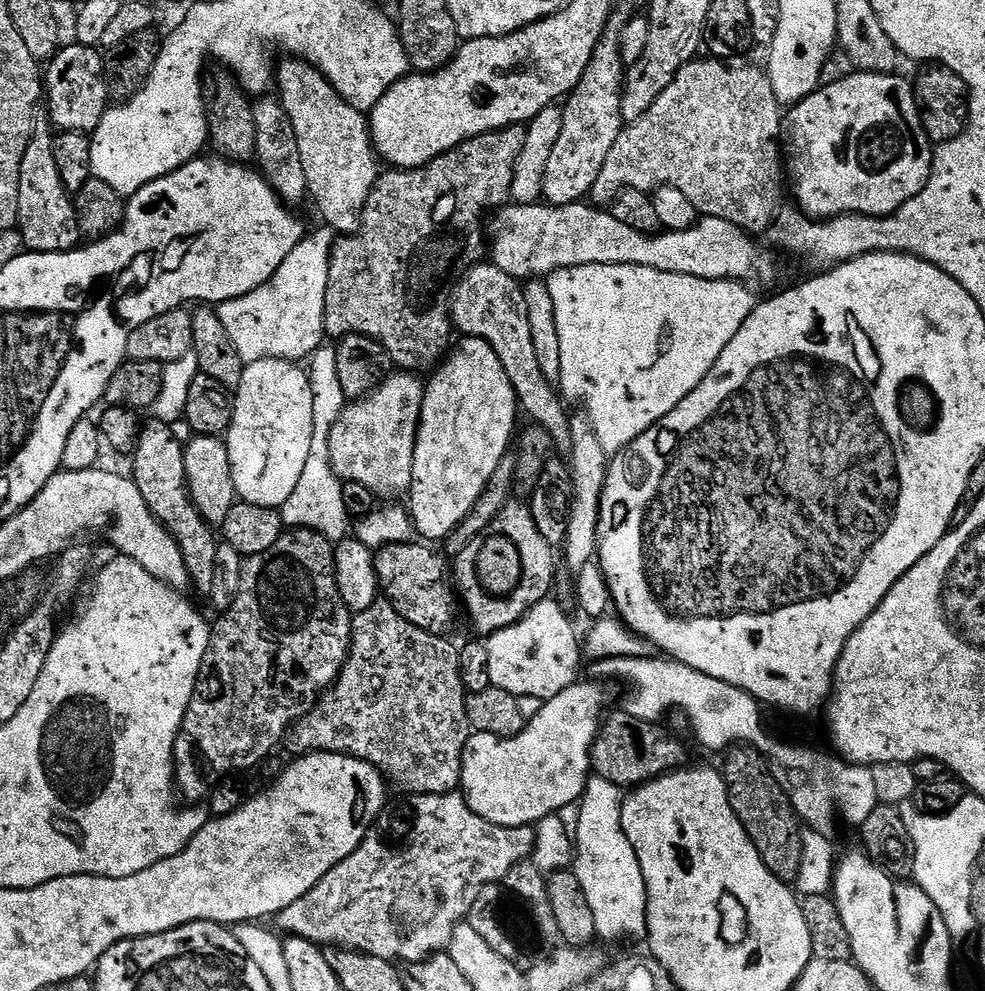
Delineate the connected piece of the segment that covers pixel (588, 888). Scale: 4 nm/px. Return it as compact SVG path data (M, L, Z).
M593 775L578 801L580 817L578 830L574 833L574 871L578 882L582 882L582 891L586 893L586 902L590 902L590 910L594 910L594 926L601 941L612 940L615 936L643 941L648 934L648 895L646 882L642 878L642 866L638 866L638 854L634 854L634 846L630 846L630 838L626 838L622 830L624 797L625 793L614 782L606 782L606 778Z

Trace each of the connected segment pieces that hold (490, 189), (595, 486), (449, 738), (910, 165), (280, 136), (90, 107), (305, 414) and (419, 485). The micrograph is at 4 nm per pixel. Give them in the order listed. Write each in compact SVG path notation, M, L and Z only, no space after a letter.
M512 124L508 128L499 128L493 132L487 132L481 136L475 136L472 140L462 142L456 148L451 148L446 154L434 158L429 164L421 168L401 168L399 170L384 170L376 177L376 185L366 202L363 212L360 213L360 226L351 234L344 234L337 239L332 246L330 258L330 278L326 286L326 314L324 315L324 331L329 337L343 338L346 336L369 336L377 340L384 348L387 359L396 363L397 369L413 374L423 373L423 368L432 370L445 359L450 345L453 343L454 325L452 313L447 303L440 304L440 300L447 301L457 280L468 269L481 263L480 247L486 244L486 228L480 225L480 215L487 208L499 209L509 203L512 195L512 183L514 182L514 166L518 154L522 154L522 146L526 146L527 127L523 124Z
M573 415L568 423L571 430L571 447L568 449L571 463L568 466L572 474L572 502L568 513L567 534L562 545L563 552L568 554L568 568L572 574L580 572L586 562L596 560L598 556L596 542L600 502L608 465L608 453L602 450L587 415L579 415Z
M377 598L370 606L370 610L362 610L355 613L352 618L352 645L348 651L348 660L344 668L340 671L340 677L336 683L321 696L319 702L312 707L306 715L297 720L291 728L288 729L288 735L282 741L283 751L293 752L293 757L299 758L307 756L309 752L341 752L343 756L353 756L362 762L372 764L384 777L389 785L401 788L401 793L414 796L441 796L447 792L455 792L460 788L460 775L462 774L462 762L464 761L464 751L466 742L473 730L470 722L466 718L466 702L468 697L462 682L462 674L459 670L460 648L451 644L451 639L435 636L426 630L418 630L394 606L389 600Z
M853 71L851 75L817 88L805 100L791 105L782 120L786 176L796 191L799 211L815 221L849 214L888 216L917 196L932 173L934 145L920 121L913 81L886 72Z
M268 94L257 99L252 106L254 114L254 146L256 147L255 163L265 182L276 191L277 196L289 206L296 206L309 199L306 186L306 169L302 167L302 153L298 150L298 137L294 135L294 125L280 105L275 95Z
M65 43L52 57L46 68L46 108L47 104L46 116L53 129L85 134L96 131L110 107L110 97L104 77L104 58L93 45Z
M266 358L244 365L242 382L234 389L232 424L226 433L230 470L234 474L234 490L243 503L280 510L290 498L298 485L298 478L302 477L302 470L306 467L310 453L314 433L313 401L311 378L299 363Z
M464 336L461 341L431 373L432 381L429 379L424 389L420 425L416 431L410 515L415 531L419 535L421 532L425 536L421 537L428 542L443 541L471 514L494 470L502 462L502 458L509 455L508 443L513 443L514 433L518 428L516 391L510 378L506 378L506 370L502 370L502 362L498 362L498 354L494 354L494 346L473 336Z

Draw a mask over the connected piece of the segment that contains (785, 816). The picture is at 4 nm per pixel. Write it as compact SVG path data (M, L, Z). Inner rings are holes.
M751 746L729 747L722 767L722 775L728 787L730 806L742 822L750 842L758 850L762 862L779 880L795 881L802 866L802 821L797 816L790 798L771 776L770 766L758 749Z

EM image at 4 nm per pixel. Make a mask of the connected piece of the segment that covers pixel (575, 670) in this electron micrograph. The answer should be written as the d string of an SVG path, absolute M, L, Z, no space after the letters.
M555 598L538 602L516 624L506 626L487 637L486 645L490 656L491 687L501 688L521 698L543 702L562 694L570 685L577 683L580 672L580 656L582 660L582 640L576 637L576 628L568 621L564 608Z

